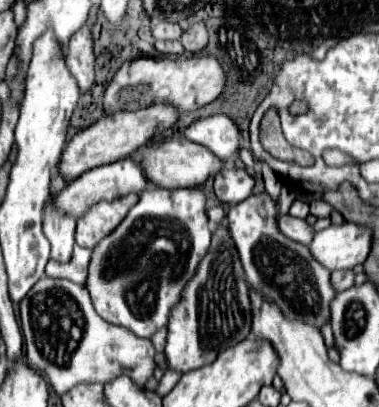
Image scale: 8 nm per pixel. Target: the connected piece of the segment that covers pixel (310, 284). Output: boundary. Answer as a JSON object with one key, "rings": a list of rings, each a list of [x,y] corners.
{"rings":[[[252,194],[232,206],[226,218],[228,232],[236,244],[250,286],[274,300],[288,316],[302,318],[320,328],[330,318],[330,300],[336,296],[330,286],[330,272],[310,256],[306,246],[282,236],[274,224],[276,208],[272,198],[268,194]]]}

